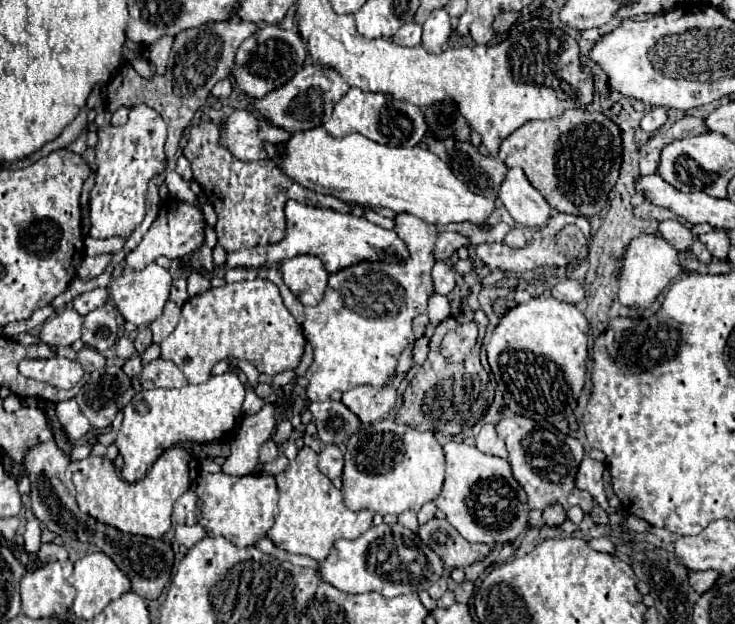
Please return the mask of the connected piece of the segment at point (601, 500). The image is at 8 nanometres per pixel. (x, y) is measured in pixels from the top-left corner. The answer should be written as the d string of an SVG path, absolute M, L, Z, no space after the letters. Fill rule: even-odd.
M584 456L582 464L580 464L580 470L578 470L578 476L576 476L576 486L580 490L590 492L599 506L602 506L607 513L611 513L617 510L609 505L604 486L602 486L604 468L606 468L604 462L598 462L598 460L592 460L590 456Z

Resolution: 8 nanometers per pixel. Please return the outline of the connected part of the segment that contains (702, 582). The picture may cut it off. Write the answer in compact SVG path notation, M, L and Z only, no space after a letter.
M706 570L706 572L690 572L690 584L698 594L704 594L704 590L710 590L712 584L718 578L716 570Z

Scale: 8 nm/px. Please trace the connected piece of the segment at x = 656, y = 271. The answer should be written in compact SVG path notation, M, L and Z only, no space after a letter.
M640 234L632 238L624 254L624 266L620 272L620 288L618 288L620 304L634 308L648 308L656 300L656 296L668 286L668 282L676 278L680 272L682 268L678 252L664 238L656 234Z

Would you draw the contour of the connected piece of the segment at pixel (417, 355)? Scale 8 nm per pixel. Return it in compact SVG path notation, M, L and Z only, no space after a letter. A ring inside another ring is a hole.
M423 336L416 339L416 348L414 348L414 362L416 364L422 364L426 360L429 352L430 338Z

